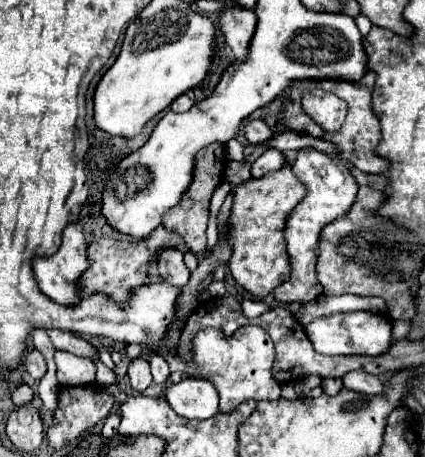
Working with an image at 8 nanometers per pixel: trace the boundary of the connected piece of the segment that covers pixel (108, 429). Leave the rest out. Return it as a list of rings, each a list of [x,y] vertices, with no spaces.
[[[110,413],[104,421],[104,427],[102,427],[102,437],[106,441],[112,441],[116,435],[118,435],[118,423],[120,423],[120,415],[118,413]]]

